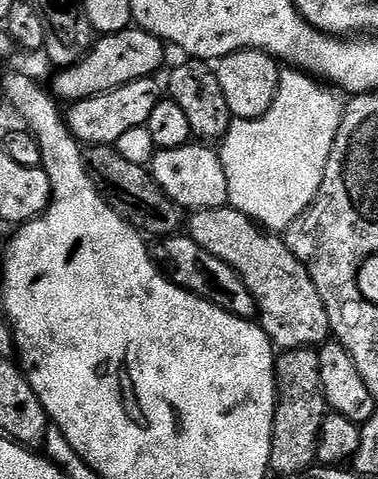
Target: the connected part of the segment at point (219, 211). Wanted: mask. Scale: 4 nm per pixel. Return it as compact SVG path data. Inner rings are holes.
M230 206L191 212L189 218L191 221L188 224L186 221L185 228L191 240L197 242L201 250L209 250L213 258L221 258L221 262L233 266L241 282L249 286L249 294L255 299L257 323L276 349L318 349L320 344L327 343L331 327L325 302L321 302L321 294L317 294L309 270L291 253L286 242L278 244L270 240L275 238L244 212Z

